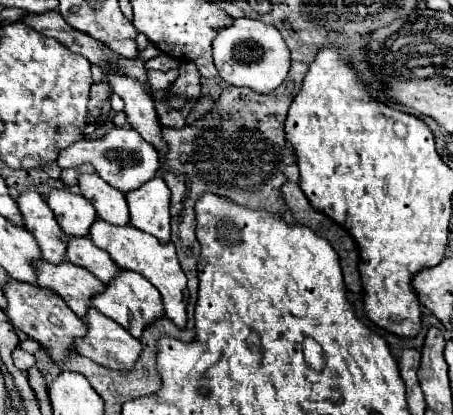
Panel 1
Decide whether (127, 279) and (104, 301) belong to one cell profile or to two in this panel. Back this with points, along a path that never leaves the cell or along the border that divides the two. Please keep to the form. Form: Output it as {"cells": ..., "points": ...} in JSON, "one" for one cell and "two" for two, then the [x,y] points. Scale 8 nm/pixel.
{"cells":"one","points":[[120,288]]}

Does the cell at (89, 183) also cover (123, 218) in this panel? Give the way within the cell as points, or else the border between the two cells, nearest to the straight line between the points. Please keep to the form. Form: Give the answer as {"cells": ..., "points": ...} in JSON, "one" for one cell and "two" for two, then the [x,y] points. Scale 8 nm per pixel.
{"cells":"one","points":[[119,209]]}

